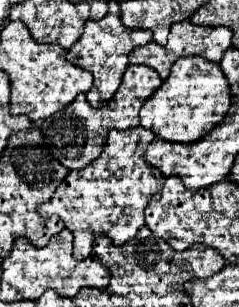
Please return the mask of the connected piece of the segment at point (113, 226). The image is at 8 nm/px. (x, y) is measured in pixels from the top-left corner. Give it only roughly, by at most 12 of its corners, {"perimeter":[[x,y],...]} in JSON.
{"perimeter":[[109,132],[101,156],[69,172],[37,208],[73,232],[95,236],[135,238],[163,174],[143,158],[155,134]]}

